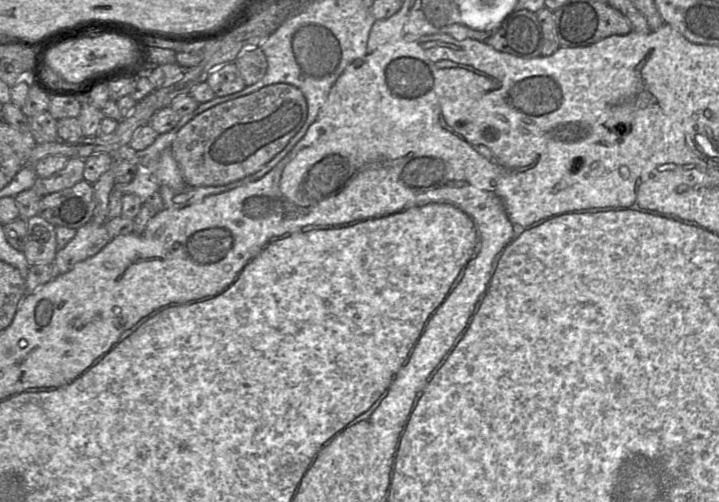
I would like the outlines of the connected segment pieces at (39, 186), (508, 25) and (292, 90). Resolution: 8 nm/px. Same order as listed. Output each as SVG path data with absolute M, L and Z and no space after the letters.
M70 158L63 169L50 177L38 178L33 189L39 197L70 188L83 180L85 159Z
M525 9L513 11L485 43L518 57L542 56L543 36L536 14Z
M287 83L271 84L202 112L178 131L171 150L187 186L223 186L264 167L298 133L307 114L301 90Z

